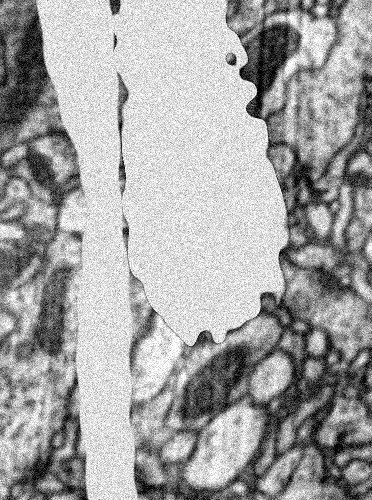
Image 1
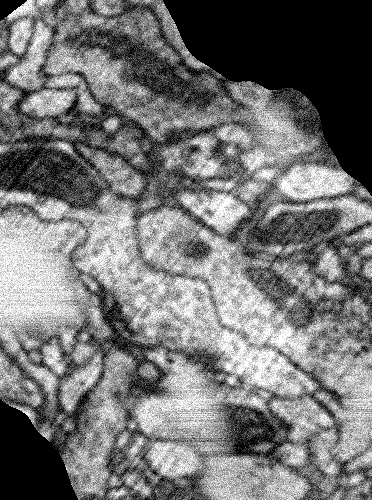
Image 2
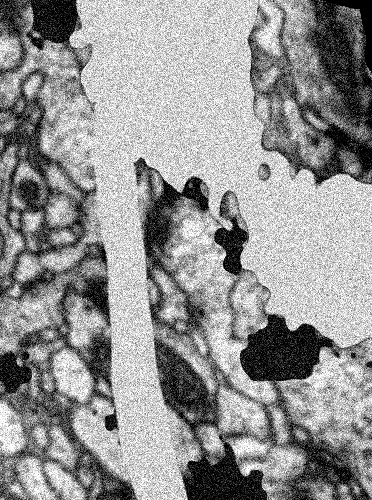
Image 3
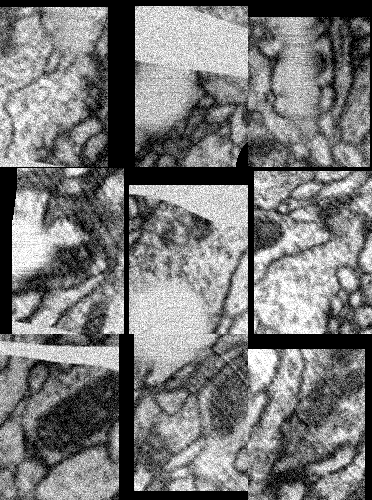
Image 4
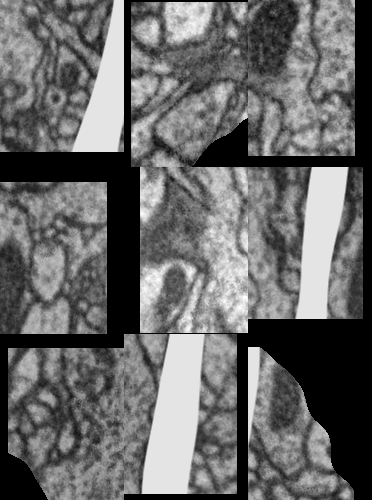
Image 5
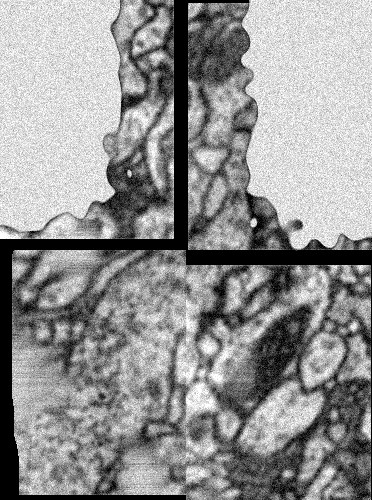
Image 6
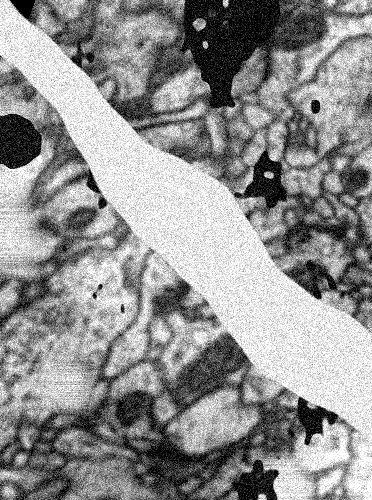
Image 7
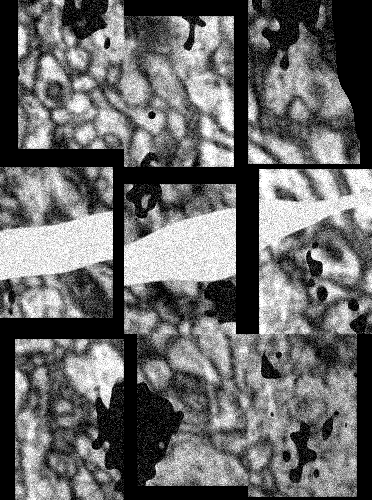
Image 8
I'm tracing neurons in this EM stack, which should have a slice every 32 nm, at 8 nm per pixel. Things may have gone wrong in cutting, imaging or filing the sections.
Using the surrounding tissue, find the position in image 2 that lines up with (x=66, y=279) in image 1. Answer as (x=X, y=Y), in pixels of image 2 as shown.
(x=246, y=277)

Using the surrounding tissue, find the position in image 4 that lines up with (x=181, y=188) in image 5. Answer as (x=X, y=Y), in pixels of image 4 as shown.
(x=5, y=33)

